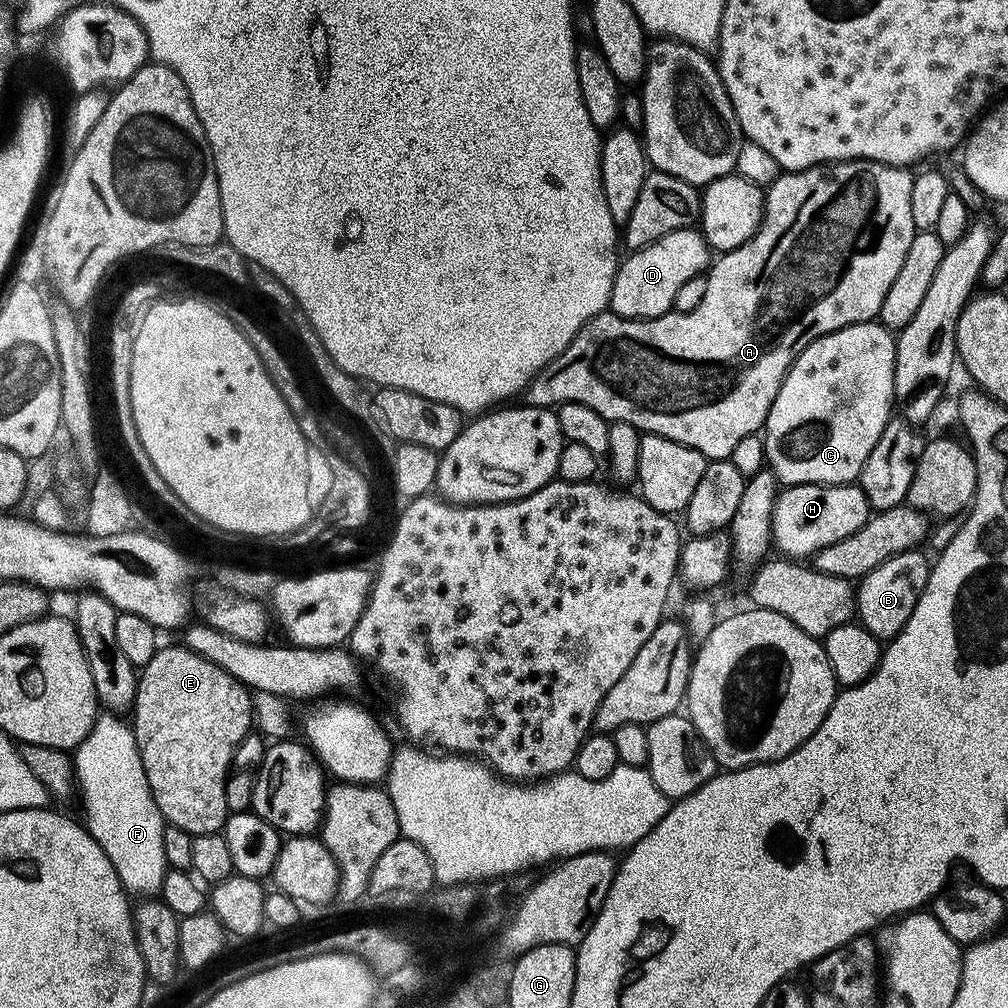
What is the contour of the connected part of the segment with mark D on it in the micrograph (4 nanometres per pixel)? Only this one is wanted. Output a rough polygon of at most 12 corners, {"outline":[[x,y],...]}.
{"outline":[[674,230],[621,263],[608,308],[627,320],[673,311],[709,267],[703,231]]}

